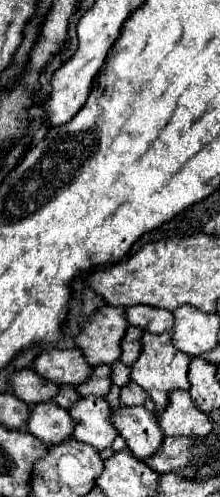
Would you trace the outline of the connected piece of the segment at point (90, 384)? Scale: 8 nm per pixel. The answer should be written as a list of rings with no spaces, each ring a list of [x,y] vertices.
[[[96,366],[90,380],[86,384],[80,384],[76,386],[78,394],[84,398],[84,396],[106,396],[112,388],[112,382],[110,382],[110,374],[112,374],[112,368],[110,366]]]

